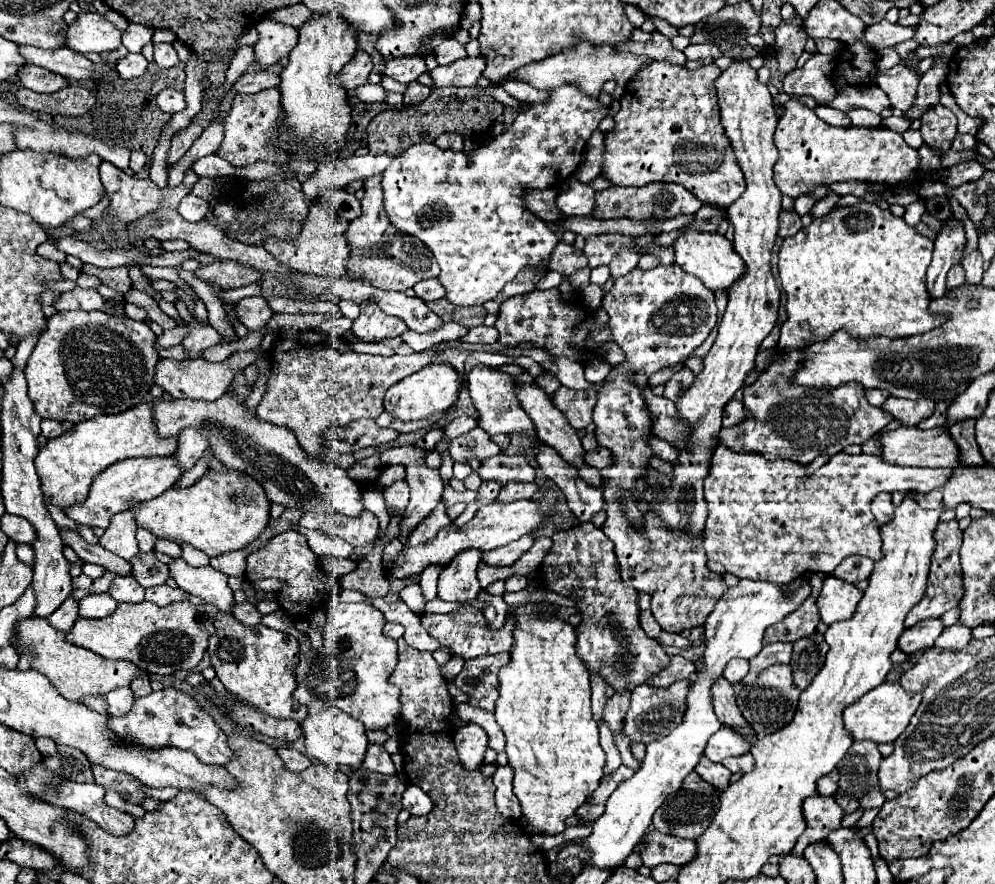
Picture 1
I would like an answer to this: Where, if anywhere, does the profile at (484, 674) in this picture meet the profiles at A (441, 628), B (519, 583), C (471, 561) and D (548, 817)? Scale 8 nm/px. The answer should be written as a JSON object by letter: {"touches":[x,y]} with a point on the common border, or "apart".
{"A":{"touches":[486,654]},"B":"apart","C":"apart","D":{"touches":[496,681]}}

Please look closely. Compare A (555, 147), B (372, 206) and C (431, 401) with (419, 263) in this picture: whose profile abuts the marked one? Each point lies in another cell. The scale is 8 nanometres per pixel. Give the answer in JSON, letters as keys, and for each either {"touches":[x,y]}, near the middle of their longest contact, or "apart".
{"A":{"touches":[421,242]},"B":{"touches":[372,244]},"C":"apart"}

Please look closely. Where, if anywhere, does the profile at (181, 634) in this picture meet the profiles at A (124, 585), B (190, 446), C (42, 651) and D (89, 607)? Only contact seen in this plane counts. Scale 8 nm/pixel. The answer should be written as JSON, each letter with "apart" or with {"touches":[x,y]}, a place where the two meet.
{"A":{"touches":[131,602]},"B":"apart","C":{"touches":[104,656]},"D":{"touches":[102,616]}}

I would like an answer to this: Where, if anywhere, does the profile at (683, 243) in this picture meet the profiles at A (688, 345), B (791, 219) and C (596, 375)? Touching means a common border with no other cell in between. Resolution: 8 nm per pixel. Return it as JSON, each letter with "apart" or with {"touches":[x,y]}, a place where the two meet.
{"A":{"touches":[693,276]},"B":"apart","C":"apart"}

